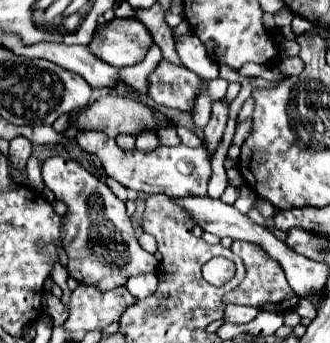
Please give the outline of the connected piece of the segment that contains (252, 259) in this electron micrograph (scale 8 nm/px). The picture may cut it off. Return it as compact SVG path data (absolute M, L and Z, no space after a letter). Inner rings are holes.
M234 240L231 251L243 259L247 277L243 279L243 283L237 289L233 289L231 293L225 295L225 303L253 305L253 307L259 307L261 311L275 311L275 313L285 313L287 309L297 305L299 299L293 293L293 289L289 289L281 265L277 265L277 261L273 261L271 257L265 257L263 249L257 249L257 245L247 245L245 241Z

